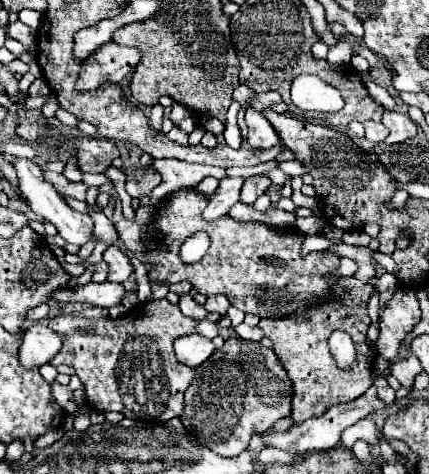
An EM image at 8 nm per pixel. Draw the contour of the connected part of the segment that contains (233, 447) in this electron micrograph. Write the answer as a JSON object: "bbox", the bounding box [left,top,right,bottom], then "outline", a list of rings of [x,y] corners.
{"bbox":[181,336,291,458],"outline":[[[231,336],[203,366],[195,368],[195,378],[185,392],[181,422],[203,446],[223,458],[235,458],[247,448],[253,434],[265,432],[279,418],[291,414],[291,398],[291,380],[279,366],[275,352],[261,342]]]}

